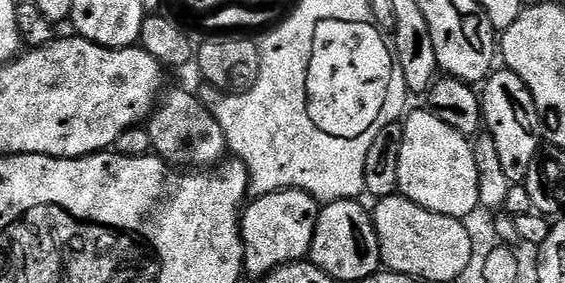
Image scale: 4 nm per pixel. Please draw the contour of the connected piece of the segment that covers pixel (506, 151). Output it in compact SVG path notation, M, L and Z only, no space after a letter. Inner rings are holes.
M508 69L494 70L484 80L484 87L485 91L480 92L484 130L495 141L499 162L503 165L503 173L507 173L510 184L524 184L527 169L531 169L531 161L538 159L540 151L537 150L543 147L543 124L537 115L531 89L527 89L519 76Z

